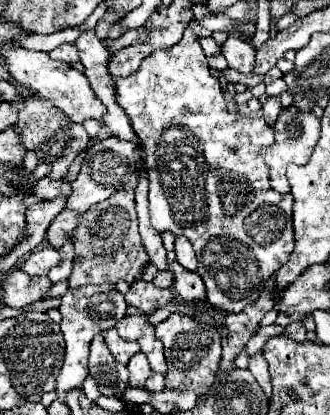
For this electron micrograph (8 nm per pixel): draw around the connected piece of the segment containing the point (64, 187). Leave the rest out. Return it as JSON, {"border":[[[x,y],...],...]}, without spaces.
{"border":[[[44,179],[44,183],[40,183],[40,187],[36,187],[36,197],[38,199],[54,199],[60,193],[68,197],[68,195],[72,195],[70,191],[72,191],[70,181],[64,181],[64,179],[58,179],[58,181]]]}

